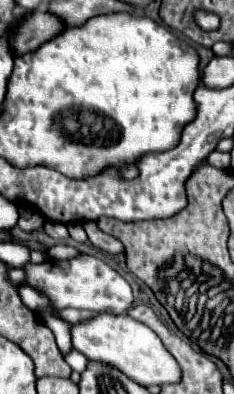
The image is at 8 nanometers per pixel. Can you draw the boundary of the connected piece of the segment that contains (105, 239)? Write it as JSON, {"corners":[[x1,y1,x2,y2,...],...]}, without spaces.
{"corners":[[86,222,84,228,86,228,86,234,88,234,88,240,90,240,96,248,100,248,102,252,120,254,120,252,124,250,124,246,120,244,120,240,116,240,114,236,102,232,102,230,96,226,96,222]]}

